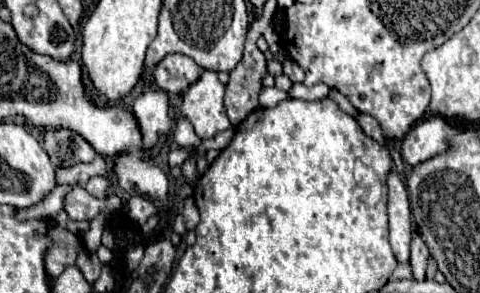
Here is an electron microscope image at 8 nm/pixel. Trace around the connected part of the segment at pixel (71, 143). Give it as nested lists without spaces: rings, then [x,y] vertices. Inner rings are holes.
[[[47,129],[43,133],[43,149],[55,167],[91,163],[97,157],[97,151],[71,129]]]

